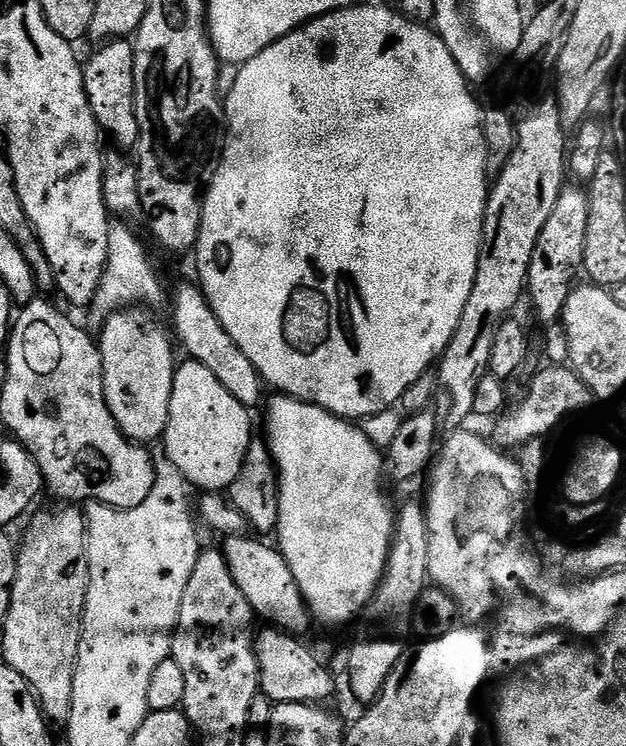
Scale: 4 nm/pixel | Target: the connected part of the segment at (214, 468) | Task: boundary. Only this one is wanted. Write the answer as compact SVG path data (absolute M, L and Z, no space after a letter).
M185 359L177 367L174 374L174 390L170 394L170 418L162 437L164 454L178 466L178 470L184 475L193 489L201 488L199 491L204 494L223 493L238 478L238 470L242 470L242 462L246 462L246 450L250 450L254 433L252 433L253 413L206 366L199 364L197 360Z

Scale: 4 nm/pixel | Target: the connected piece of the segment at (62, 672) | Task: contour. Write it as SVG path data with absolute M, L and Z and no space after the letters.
M56 507L60 508L52 508L49 512L40 512L29 522L28 529L24 532L24 544L22 540L16 553L16 577L14 578L12 597L10 598L10 614L2 626L2 632L4 632L4 656L2 656L2 660L8 667L18 670L18 674L22 674L22 678L26 678L26 682L32 687L37 700L40 701L40 709L44 712L45 717L53 725L60 724L60 726L64 726L67 725L70 718L70 706L74 698L74 670L76 669L78 646L80 645L80 629L84 626L84 603L88 593L88 521L85 513L81 509L80 512L76 509L79 507Z

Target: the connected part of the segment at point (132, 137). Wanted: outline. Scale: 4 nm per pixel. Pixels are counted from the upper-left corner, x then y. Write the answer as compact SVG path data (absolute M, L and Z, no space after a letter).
M127 39L109 40L101 43L100 48L87 61L83 61L84 89L90 102L90 110L94 114L96 124L105 137L113 140L120 150L132 150L140 143L140 123L136 117L136 95L134 94L134 47Z

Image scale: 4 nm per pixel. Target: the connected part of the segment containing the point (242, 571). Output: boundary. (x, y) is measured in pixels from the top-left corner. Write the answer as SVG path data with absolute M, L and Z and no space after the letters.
M248 534L230 536L223 541L222 551L230 566L230 574L234 582L238 582L238 590L246 594L246 602L250 602L253 613L260 616L273 628L289 634L304 634L310 625L308 603L304 600L302 590L298 590L298 582L294 582L294 574L290 574L290 566L286 566L286 558L279 547L263 544L260 540L251 540Z

